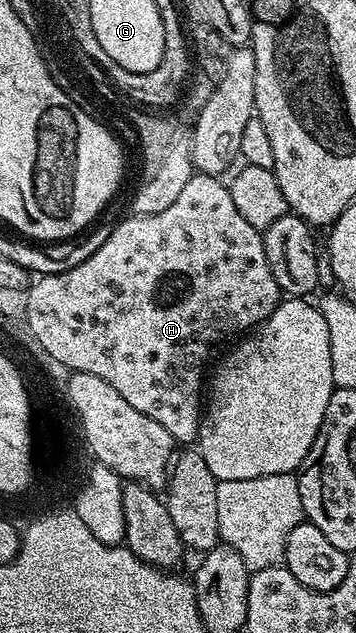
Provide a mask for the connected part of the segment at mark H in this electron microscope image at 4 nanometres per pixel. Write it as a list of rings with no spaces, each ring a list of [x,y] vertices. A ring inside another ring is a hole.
[[[196,173],[192,175],[190,181],[185,184],[185,190],[177,196],[177,201],[173,201],[173,205],[169,205],[169,209],[164,209],[162,213],[153,213],[152,215],[136,215],[131,213],[128,214],[128,216],[128,219],[121,220],[120,223],[108,233],[107,240],[105,240],[99,248],[96,246],[94,250],[92,250],[89,258],[85,261],[81,261],[81,265],[73,265],[73,269],[62,271],[61,273],[38,276],[38,278],[26,288],[25,314],[29,326],[33,331],[33,335],[37,337],[38,341],[41,341],[42,348],[44,348],[54,360],[61,361],[61,365],[65,365],[69,372],[84,371],[85,373],[93,373],[97,377],[101,377],[101,381],[109,381],[109,385],[113,385],[113,389],[117,389],[117,393],[121,393],[121,397],[125,397],[125,401],[129,401],[129,405],[133,405],[133,409],[137,409],[137,413],[145,413],[145,417],[153,417],[153,421],[157,421],[157,425],[161,425],[161,429],[165,429],[165,433],[169,433],[176,444],[187,443],[183,445],[191,445],[194,444],[199,437],[199,420],[201,418],[201,395],[199,399],[199,386],[201,386],[202,383],[204,386],[205,383],[205,375],[203,379],[203,362],[210,357],[211,350],[213,350],[222,339],[227,339],[230,335],[237,334],[238,331],[243,331],[242,333],[250,332],[252,329],[258,327],[260,323],[264,323],[269,317],[269,313],[273,313],[273,309],[281,301],[281,292],[277,281],[273,281],[273,273],[269,269],[269,261],[265,257],[265,245],[263,244],[261,232],[253,225],[249,225],[249,221],[245,221],[245,217],[241,217],[241,212],[238,211],[237,205],[233,205],[231,188],[222,178]]]

